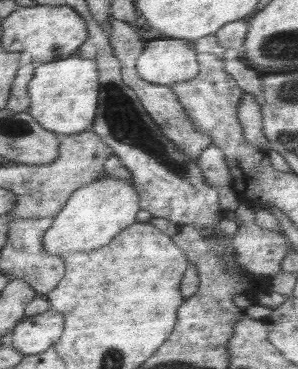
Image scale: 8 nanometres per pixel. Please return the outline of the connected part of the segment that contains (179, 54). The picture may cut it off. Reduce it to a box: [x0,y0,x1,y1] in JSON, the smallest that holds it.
[136,38,200,85]

